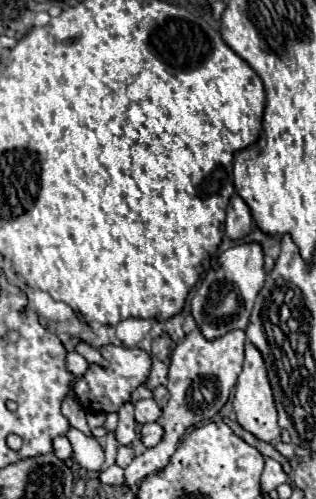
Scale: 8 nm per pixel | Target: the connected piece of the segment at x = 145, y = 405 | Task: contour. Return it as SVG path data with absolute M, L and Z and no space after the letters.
M140 400L134 404L136 412L136 422L146 424L146 422L156 422L160 418L160 408L154 400Z

